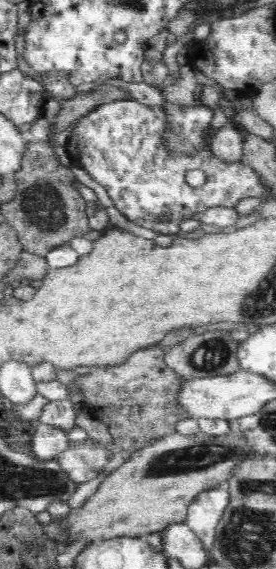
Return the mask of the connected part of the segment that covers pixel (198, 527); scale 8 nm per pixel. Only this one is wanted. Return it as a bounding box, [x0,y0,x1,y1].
[186,483,230,550]

